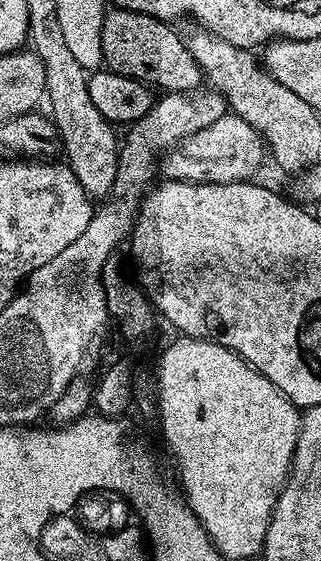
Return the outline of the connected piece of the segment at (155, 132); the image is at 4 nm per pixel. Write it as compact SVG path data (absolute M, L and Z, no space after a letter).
M203 90L164 94L162 97L156 98L155 104L149 109L149 113L145 113L145 117L130 124L128 131L131 132L128 133L127 140L124 138L118 148L116 180L113 181L110 192L113 198L115 197L113 199L114 206L121 206L123 211L127 211L127 207L134 207L138 212L145 188L156 178L154 175L155 171L157 175L157 160L161 153L174 147L185 137L205 129L205 125L213 125L213 121L228 114L227 102L223 100L218 91Z

